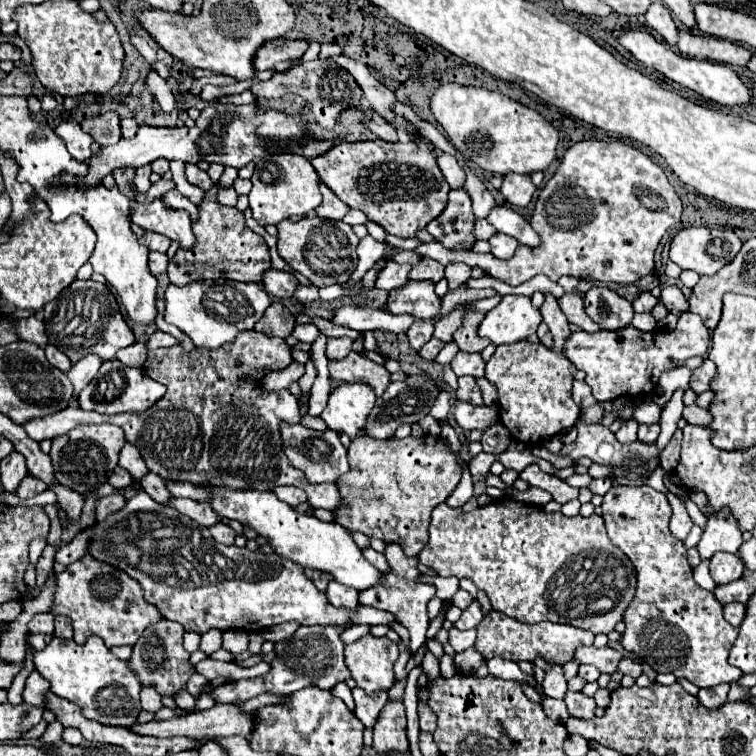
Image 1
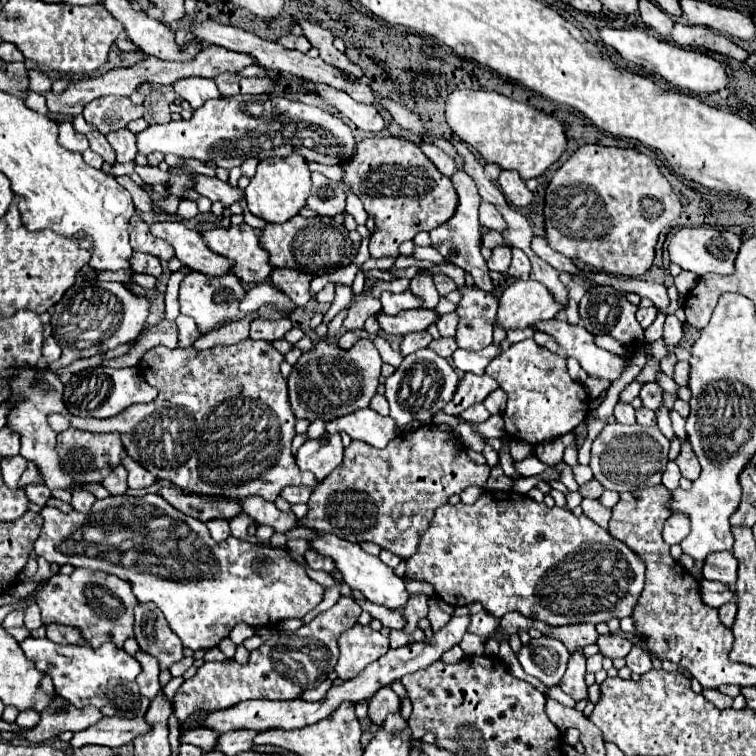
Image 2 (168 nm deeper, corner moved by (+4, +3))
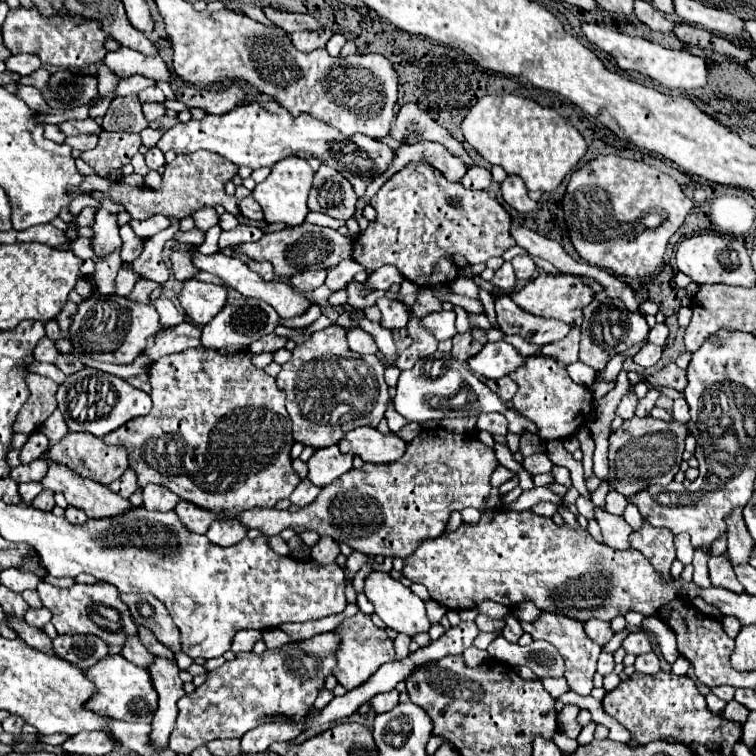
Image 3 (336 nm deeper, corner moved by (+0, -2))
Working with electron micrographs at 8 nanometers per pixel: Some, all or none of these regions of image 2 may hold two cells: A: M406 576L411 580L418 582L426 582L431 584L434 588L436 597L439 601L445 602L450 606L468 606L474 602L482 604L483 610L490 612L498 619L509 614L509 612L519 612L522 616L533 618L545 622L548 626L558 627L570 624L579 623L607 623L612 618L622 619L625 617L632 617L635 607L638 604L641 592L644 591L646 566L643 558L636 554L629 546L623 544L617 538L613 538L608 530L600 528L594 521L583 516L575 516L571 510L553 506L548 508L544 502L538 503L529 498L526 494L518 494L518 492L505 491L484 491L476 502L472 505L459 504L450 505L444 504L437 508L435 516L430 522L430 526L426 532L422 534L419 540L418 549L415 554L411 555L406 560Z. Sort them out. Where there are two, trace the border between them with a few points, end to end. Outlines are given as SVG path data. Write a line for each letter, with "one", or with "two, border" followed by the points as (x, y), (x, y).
A: one

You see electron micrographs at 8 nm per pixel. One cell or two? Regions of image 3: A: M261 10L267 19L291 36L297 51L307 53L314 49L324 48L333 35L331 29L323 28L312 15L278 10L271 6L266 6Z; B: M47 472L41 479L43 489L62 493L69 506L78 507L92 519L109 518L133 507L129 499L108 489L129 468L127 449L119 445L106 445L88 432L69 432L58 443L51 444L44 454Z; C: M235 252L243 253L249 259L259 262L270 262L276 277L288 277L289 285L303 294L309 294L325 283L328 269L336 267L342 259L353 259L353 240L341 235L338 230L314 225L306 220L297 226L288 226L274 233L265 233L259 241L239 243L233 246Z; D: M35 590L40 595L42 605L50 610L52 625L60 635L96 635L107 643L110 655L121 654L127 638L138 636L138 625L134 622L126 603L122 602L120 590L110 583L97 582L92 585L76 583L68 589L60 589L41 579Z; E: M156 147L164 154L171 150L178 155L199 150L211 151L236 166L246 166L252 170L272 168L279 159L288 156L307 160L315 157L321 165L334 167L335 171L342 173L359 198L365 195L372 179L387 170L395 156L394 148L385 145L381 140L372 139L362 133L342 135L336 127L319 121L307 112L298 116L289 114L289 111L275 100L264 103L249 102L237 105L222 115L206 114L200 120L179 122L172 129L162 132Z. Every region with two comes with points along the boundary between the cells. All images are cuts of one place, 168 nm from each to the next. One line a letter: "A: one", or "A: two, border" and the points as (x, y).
A: two, border (323, 29), (300, 29), (289, 34)
B: two, border (46, 452), (51, 459), (65, 463), (82, 477), (90, 478), (107, 486)
C: two, border (325, 270), (302, 270), (289, 277)
D: one
E: one

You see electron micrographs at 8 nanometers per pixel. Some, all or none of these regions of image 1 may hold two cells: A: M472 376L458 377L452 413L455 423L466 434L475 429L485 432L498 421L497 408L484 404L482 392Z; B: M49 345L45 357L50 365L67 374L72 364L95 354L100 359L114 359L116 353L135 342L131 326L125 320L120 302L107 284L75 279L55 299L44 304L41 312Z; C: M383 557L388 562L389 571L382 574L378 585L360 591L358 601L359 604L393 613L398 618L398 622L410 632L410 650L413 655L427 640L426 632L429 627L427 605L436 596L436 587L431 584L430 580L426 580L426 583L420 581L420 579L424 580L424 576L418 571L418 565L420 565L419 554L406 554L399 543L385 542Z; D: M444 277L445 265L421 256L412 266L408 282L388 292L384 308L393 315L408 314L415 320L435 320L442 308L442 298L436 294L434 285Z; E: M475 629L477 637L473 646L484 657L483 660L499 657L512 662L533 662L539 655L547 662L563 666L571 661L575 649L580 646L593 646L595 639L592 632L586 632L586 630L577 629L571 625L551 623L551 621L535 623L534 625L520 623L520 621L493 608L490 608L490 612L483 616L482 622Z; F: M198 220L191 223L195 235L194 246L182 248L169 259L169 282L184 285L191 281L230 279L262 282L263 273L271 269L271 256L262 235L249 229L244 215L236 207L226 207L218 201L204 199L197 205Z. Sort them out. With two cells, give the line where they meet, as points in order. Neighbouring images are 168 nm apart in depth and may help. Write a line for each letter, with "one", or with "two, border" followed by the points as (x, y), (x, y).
A: two, border (457, 400), (461, 399), (473, 404), (484, 404)
B: two, border (49, 344), (63, 352), (72, 363)
C: one
D: two, border (409, 279), (430, 279), (434, 284)
E: one
F: one

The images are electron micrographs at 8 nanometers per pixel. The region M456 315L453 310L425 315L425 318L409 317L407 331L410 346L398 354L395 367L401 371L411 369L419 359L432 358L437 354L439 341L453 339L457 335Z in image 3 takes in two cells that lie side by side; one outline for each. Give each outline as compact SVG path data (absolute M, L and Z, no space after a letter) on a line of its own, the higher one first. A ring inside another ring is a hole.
M443 310L425 315L425 318L419 318L419 323L439 342L453 339L454 335L457 335L455 320L456 315L453 310Z
M413 315L409 317L407 331L411 339L410 346L398 354L394 364L401 371L411 369L419 359L432 358L437 354L439 343L427 328L422 327L419 318Z

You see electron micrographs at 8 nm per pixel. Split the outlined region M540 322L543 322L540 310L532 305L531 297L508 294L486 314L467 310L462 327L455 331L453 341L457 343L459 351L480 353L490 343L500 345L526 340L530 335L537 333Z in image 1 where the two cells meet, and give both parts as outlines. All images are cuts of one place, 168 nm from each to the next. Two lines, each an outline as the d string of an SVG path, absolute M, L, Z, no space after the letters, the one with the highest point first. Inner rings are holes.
M504 295L478 324L477 334L494 345L517 343L536 334L543 322L540 310L525 295Z
M471 309L465 312L462 327L456 330L453 336L453 341L457 343L459 351L480 353L491 343L486 338L482 338L477 334L478 324L482 322L484 317L484 313Z

